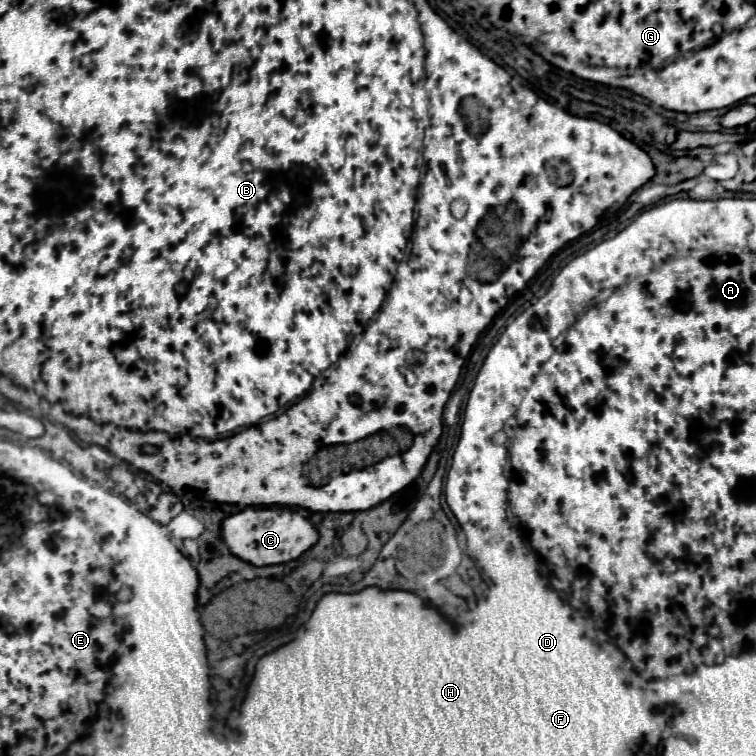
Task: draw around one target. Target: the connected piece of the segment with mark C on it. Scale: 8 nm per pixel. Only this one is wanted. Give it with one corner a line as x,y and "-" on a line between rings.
248,507
236,515
230,515
220,523
220,535
224,545
236,557
256,567
278,565
298,559
318,541
318,531
304,515
282,507

